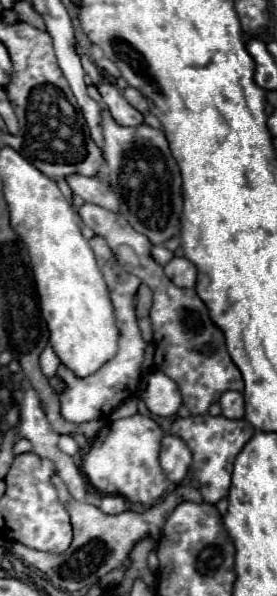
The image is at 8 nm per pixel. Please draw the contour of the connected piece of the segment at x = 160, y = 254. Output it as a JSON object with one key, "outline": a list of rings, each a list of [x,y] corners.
{"outline":[[[163,245],[153,247],[153,249],[151,249],[151,253],[153,253],[153,259],[155,259],[159,265],[165,265],[165,263],[169,263],[169,261],[173,259],[173,253],[171,253],[169,249],[165,249]]]}

